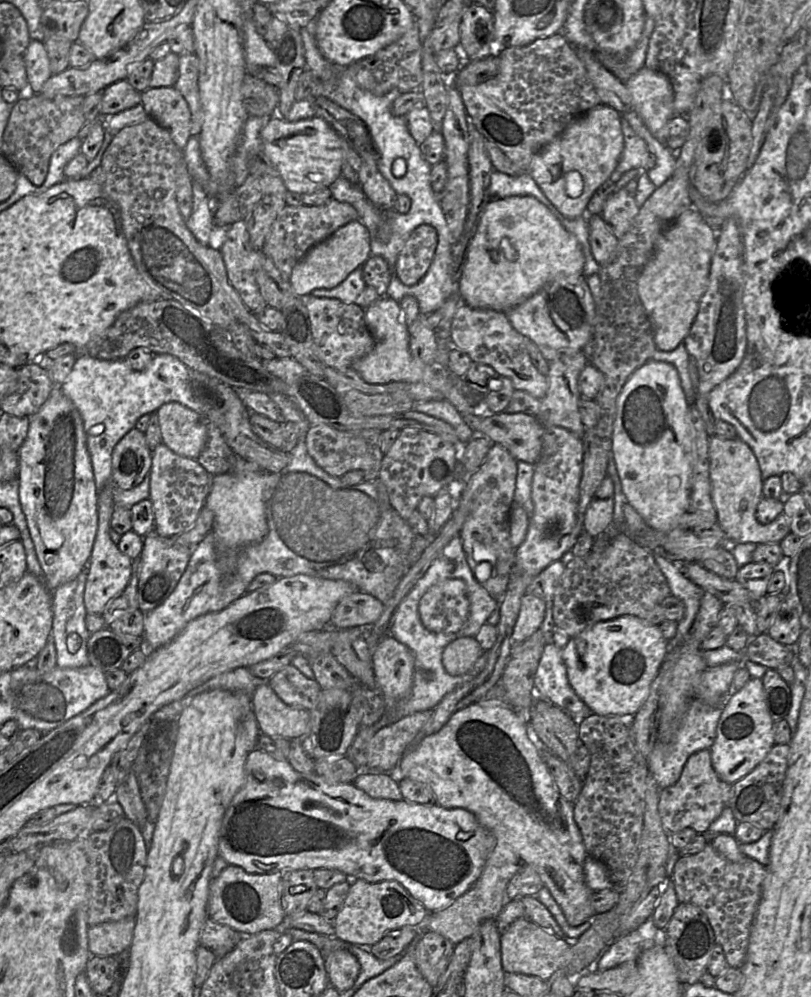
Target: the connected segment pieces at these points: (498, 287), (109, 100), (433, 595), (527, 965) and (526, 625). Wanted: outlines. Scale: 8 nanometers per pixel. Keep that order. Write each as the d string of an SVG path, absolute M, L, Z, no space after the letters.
M510 196L490 200L469 244L458 280L457 294L463 304L469 307L507 313L538 292L548 282L583 275L583 265L584 255L576 237L567 231L539 200L532 196Z
M121 80L102 91L100 114L114 115L138 104L141 104L141 92L133 88L127 80Z
M449 579L435 584L420 599L418 611L422 624L429 631L457 633L469 612L464 582Z
M526 918L514 921L500 936L501 962L505 973L536 976L549 981L558 969L571 958L571 944L564 937L557 937Z
M525 594L512 632L513 644L520 644L540 630L545 618L546 602L538 596Z

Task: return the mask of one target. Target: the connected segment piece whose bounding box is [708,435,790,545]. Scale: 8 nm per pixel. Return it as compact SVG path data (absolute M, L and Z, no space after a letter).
M712 435L708 455L711 499L717 513L717 522L730 544L780 543L790 533L789 518L782 513L771 523L762 525L755 517L757 505L763 497L763 479L751 448L739 437L725 439Z

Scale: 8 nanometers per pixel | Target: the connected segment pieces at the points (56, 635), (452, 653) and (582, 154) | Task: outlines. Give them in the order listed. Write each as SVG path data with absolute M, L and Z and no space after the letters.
M88 563L72 581L59 586L52 592L53 622L51 637L56 647L56 666L60 668L80 668L89 664L87 641L91 633L86 628L87 611L84 605L84 591L88 576Z
M460 637L450 642L443 650L442 664L452 676L467 673L484 651L474 637Z
M600 103L572 120L559 135L534 155L530 165L530 175L559 212L566 218L574 219L586 215L589 200L615 170L623 149L624 138L620 113Z

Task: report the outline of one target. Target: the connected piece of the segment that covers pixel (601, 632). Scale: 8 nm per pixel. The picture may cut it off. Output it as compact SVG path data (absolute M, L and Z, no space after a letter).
M632 615L598 622L571 637L562 648L568 681L590 711L594 714L620 716L625 719L630 719L650 695L651 684L667 653L668 641L663 637L658 625Z

